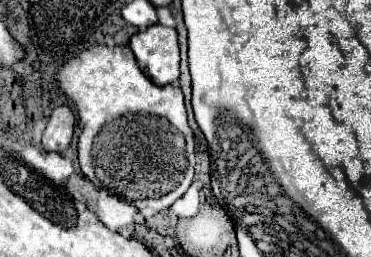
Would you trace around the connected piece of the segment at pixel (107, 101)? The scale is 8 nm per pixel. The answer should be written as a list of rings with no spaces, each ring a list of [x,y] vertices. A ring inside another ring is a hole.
[[[105,45],[89,47],[65,63],[55,77],[67,101],[73,103],[79,113],[79,165],[91,183],[129,203],[145,201],[155,211],[171,207],[189,189],[195,169],[195,139],[187,123],[183,93],[177,85],[157,87],[139,69],[131,47],[109,49]]]

